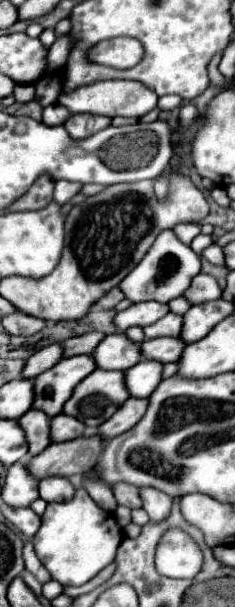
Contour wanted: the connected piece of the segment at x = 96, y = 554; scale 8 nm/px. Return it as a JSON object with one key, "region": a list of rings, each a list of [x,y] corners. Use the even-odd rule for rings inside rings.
{"region":[[[80,487],[70,501],[48,503],[46,513],[42,515],[42,527],[32,541],[38,559],[50,571],[52,579],[62,585],[82,585],[114,561],[116,549],[122,543],[122,531],[118,529],[114,515],[98,507],[86,489]]]}

